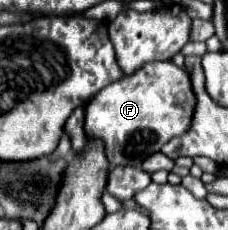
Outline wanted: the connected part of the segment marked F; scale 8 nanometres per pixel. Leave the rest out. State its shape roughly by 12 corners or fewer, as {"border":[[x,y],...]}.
{"border":[[156,61],[96,93],[84,131],[112,167],[188,131],[186,69]]}

